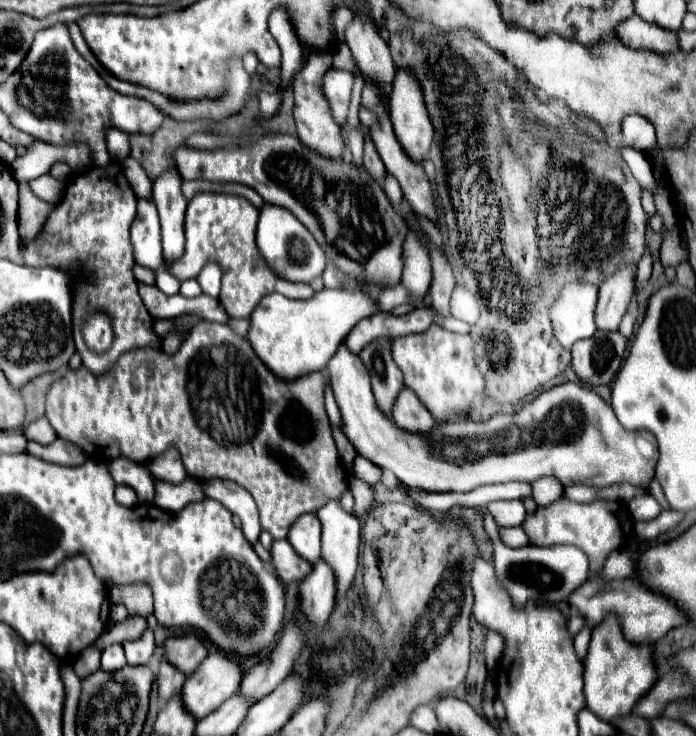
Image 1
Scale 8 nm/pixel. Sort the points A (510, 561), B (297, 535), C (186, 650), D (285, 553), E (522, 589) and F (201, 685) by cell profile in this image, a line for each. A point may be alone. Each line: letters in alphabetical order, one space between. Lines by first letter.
A E
B
C
D
F

